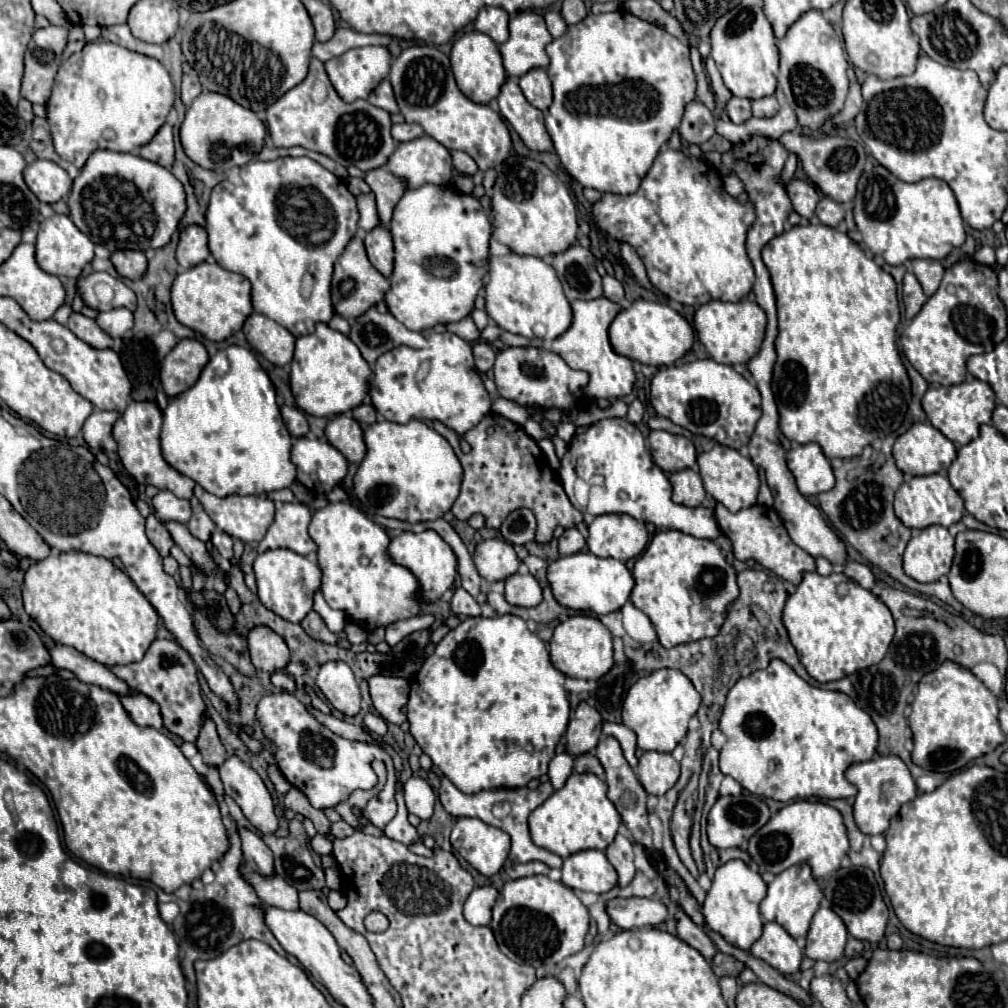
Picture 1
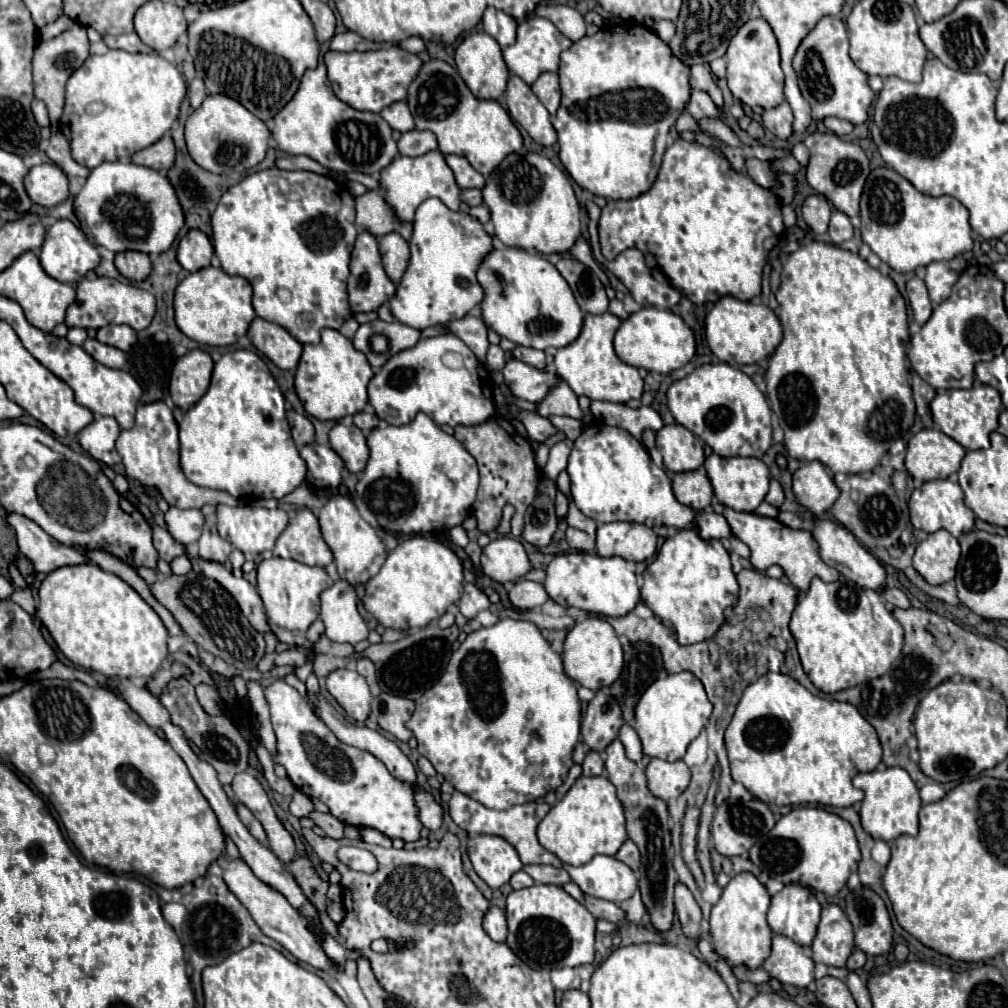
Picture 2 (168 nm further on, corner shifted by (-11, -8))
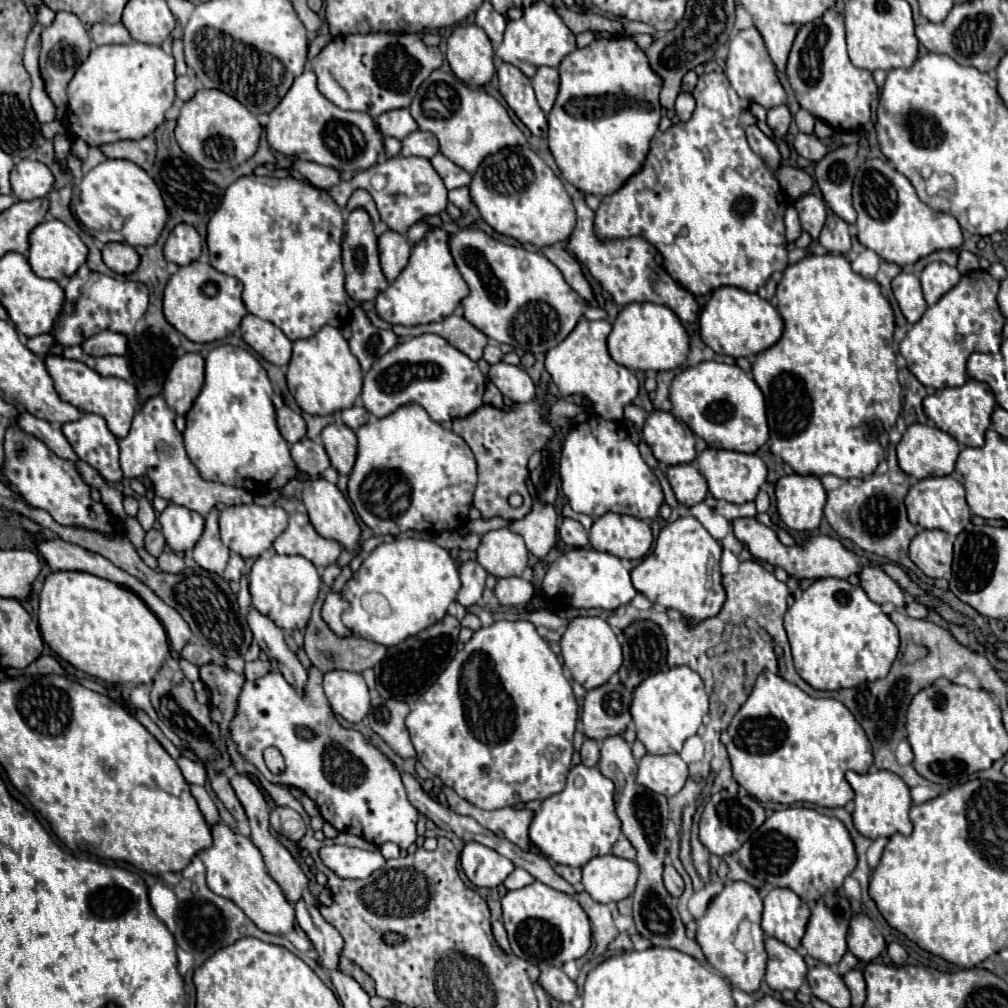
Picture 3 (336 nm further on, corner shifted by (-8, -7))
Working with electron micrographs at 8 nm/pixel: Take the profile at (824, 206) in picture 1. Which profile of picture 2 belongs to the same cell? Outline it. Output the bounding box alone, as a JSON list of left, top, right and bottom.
[829,210,853,244]

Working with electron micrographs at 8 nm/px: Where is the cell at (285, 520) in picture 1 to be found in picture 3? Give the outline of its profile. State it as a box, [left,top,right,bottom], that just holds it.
[274,513,342,567]

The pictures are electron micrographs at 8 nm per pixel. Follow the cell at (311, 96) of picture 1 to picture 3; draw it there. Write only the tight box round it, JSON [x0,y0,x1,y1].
[266,69,382,171]

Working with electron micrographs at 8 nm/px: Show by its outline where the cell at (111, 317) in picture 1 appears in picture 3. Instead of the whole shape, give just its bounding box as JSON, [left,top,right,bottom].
[82,331,126,357]

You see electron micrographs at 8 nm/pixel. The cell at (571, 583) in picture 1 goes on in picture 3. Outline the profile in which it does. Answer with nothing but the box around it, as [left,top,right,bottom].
[542,549,636,609]

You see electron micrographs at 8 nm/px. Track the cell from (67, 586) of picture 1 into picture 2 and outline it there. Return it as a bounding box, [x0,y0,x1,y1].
[37,562,167,678]

